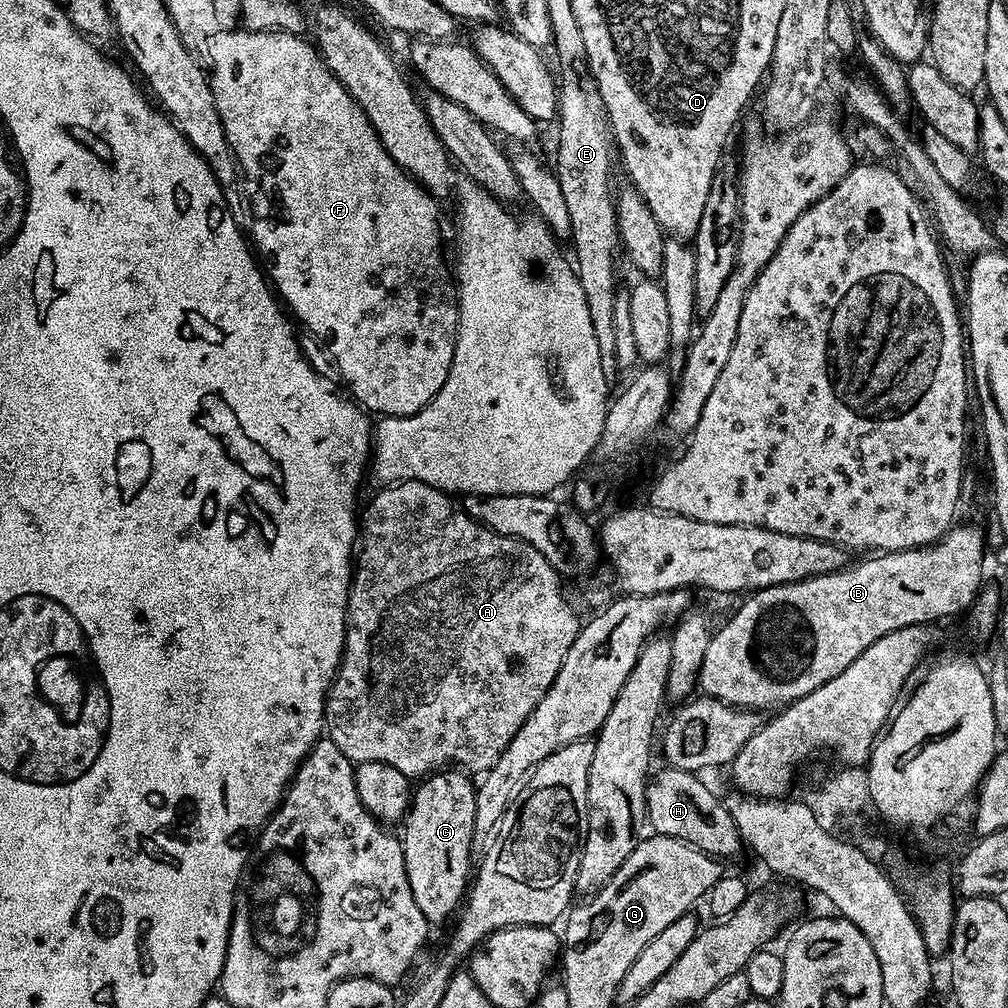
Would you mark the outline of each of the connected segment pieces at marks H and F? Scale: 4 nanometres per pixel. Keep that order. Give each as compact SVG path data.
M664 766L664 769L655 776L656 773L646 784L646 820L655 835L685 840L707 856L717 858L732 856L742 848L738 826L735 825L725 801L720 796L716 797L700 781L701 777L697 773Z
M233 30L218 33L206 44L206 50L208 48L206 68L210 73L214 106L222 122L228 150L236 161L237 169L242 173L242 180L248 183L247 203L248 200L252 203L252 212L260 219L260 224L252 228L252 236L250 232L250 240L255 251L261 257L264 255L268 259L266 272L270 277L271 287L275 289L279 299L287 305L290 312L292 307L291 315L308 327L305 328L307 335L313 340L320 341L334 368L340 371L341 378L348 383L347 391L351 399L369 413L380 412L376 414L381 417L412 416L428 405L434 394L438 394L438 390L442 390L442 382L446 382L446 374L450 374L450 362L454 358L456 345L458 304L454 299L453 289L452 292L448 289L450 268L449 265L448 268L444 265L444 252L440 249L440 224L436 221L434 204L436 202L432 193L415 176L409 175L400 161L384 149L380 135L368 121L364 108L352 97L347 86L331 71L323 55L313 45L312 49L306 40L303 35L285 31Z

